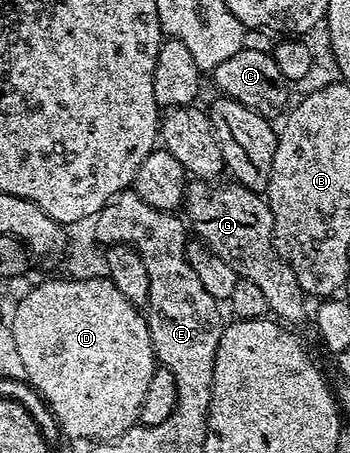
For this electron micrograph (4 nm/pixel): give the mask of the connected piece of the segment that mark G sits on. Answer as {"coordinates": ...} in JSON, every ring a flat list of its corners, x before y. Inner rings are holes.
{"coordinates":[[195,179,186,186,185,217,194,236,205,242,217,259,225,259,240,278,257,283,264,292,268,310,278,320,289,325,303,322,309,315,309,301,293,269,275,249,271,208,260,194,244,185,219,184]]}

